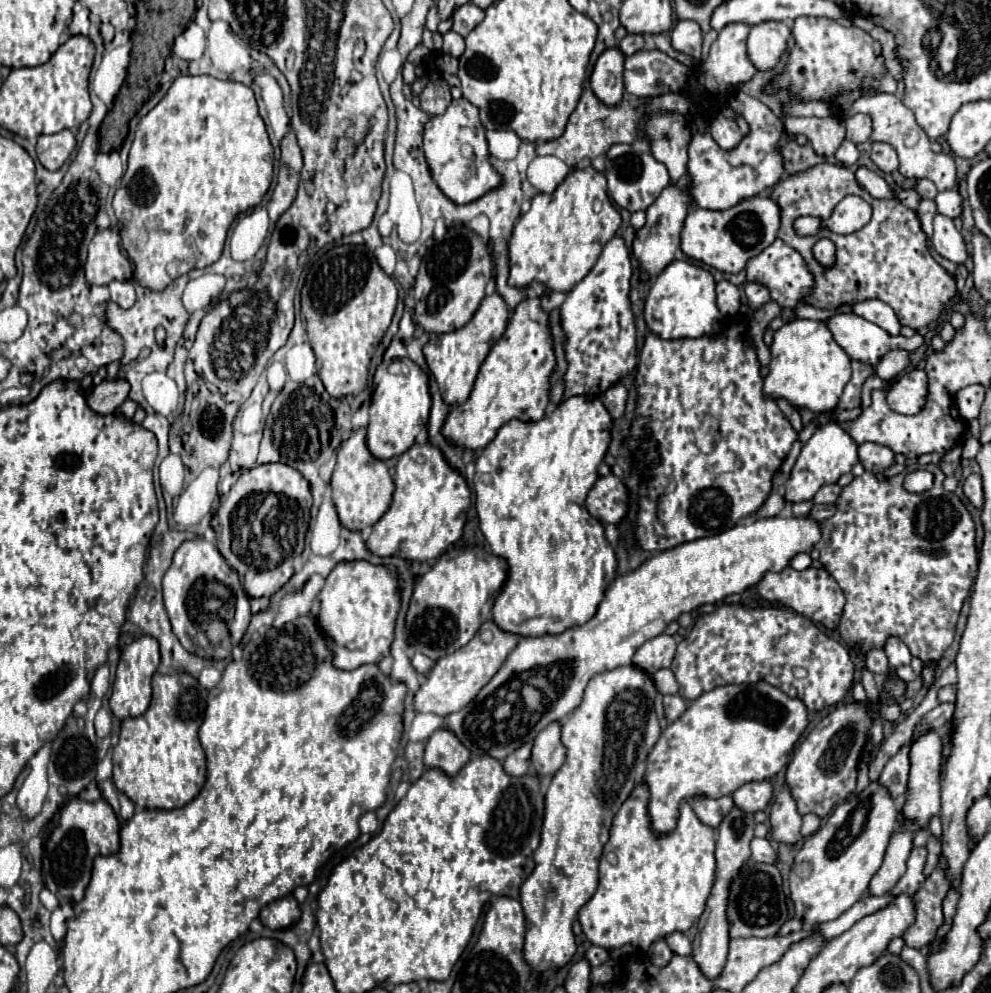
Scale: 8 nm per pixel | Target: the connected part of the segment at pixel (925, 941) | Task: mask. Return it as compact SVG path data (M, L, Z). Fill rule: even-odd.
M940 855L936 869L912 897L916 909L916 921L902 935L908 947L922 949L936 939L936 931L944 925L942 903L950 887L952 883L948 877L948 861Z

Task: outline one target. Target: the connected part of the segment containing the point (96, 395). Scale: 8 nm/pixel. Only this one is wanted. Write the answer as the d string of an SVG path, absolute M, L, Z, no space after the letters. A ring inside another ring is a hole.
M102 381L88 393L88 407L98 415L110 415L128 397L126 381Z

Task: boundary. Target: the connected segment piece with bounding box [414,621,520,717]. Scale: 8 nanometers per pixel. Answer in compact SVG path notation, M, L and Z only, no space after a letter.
M486 621L478 629L476 637L468 645L464 645L464 649L458 649L456 653L452 653L448 657L440 657L440 661L434 663L434 667L430 669L424 683L420 685L420 689L414 695L414 709L418 713L434 713L434 715L446 717L446 715L466 707L478 695L478 691L494 677L494 673L500 669L500 665L504 663L508 653L516 647L518 639L520 637L516 637L512 633L500 631L494 625L494 621Z

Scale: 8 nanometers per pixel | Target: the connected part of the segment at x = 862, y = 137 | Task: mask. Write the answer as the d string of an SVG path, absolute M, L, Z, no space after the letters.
M856 113L856 115L848 117L844 121L844 125L846 125L846 139L848 141L852 141L852 143L870 141L870 135L872 135L872 119L870 119L870 115Z

